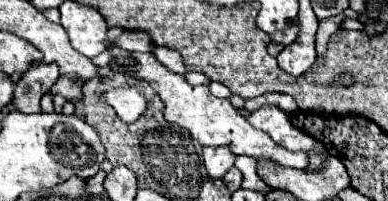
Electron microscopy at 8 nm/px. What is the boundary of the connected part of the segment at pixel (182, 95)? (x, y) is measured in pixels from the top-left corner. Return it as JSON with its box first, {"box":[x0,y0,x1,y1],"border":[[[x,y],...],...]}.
{"box":[110,46,308,168],"border":[[[110,46],[110,56],[112,56],[112,60],[110,60],[112,72],[120,72],[120,74],[134,76],[138,80],[146,80],[154,88],[154,92],[160,96],[160,100],[164,102],[166,120],[186,128],[190,132],[190,136],[196,138],[202,146],[214,146],[214,148],[230,146],[232,152],[236,152],[238,156],[252,156],[256,160],[272,160],[280,166],[290,166],[290,168],[306,168],[308,166],[308,156],[304,152],[290,152],[290,150],[274,144],[274,140],[266,132],[252,128],[248,124],[248,120],[240,114],[240,110],[236,110],[228,100],[212,96],[208,86],[188,84],[184,76],[180,76],[180,74],[168,70],[164,64],[160,64],[152,52],[138,54],[138,52],[122,50],[118,46]]]}

